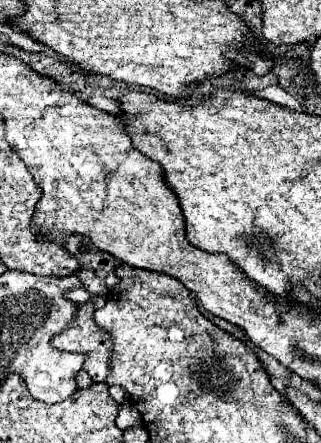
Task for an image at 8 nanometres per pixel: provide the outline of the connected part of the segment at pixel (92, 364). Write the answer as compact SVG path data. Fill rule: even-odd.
M91 304L78 305L76 314L76 323L56 335L56 339L52 339L54 347L62 349L62 351L74 351L86 353L84 362L84 371L86 371L93 381L104 382L110 373L109 357L112 355L112 337L106 331L100 329L93 321L92 315L95 308Z

